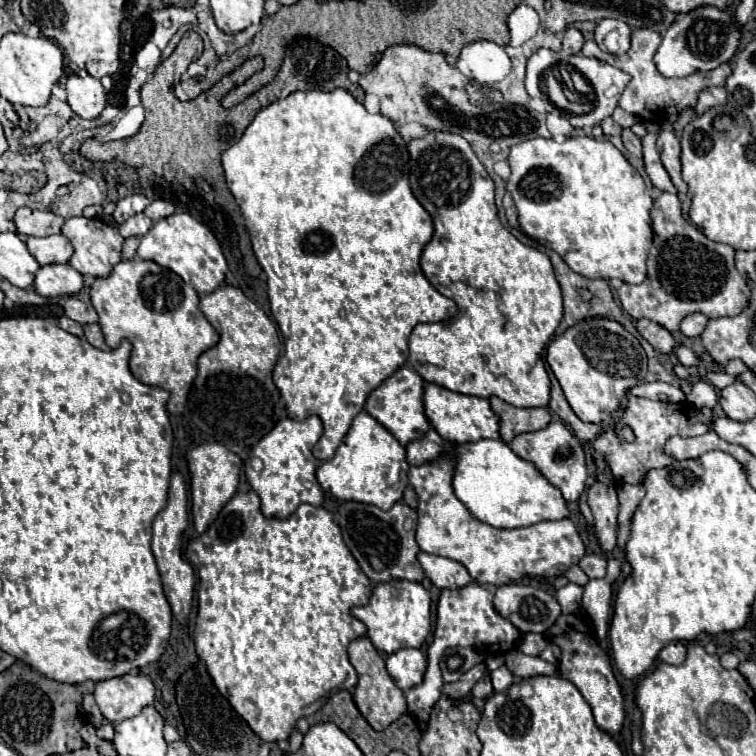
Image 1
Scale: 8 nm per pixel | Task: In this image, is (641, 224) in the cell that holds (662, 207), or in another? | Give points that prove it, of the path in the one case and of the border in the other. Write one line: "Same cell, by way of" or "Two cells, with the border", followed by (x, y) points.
Two cells, with the border (619, 282), (637, 285), (642, 284), (643, 280), (647, 277), (646, 263), (653, 245), (650, 211), (653, 207), (654, 198)

